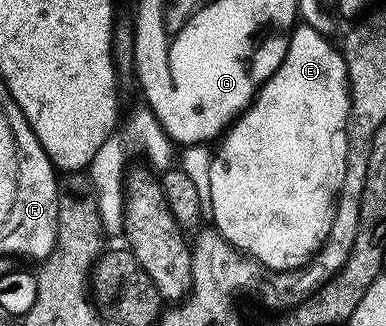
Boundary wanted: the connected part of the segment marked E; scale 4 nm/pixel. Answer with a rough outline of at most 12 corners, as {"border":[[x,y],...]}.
{"border":[[301,25],[209,173],[216,234],[269,273],[328,244],[345,56]]}

